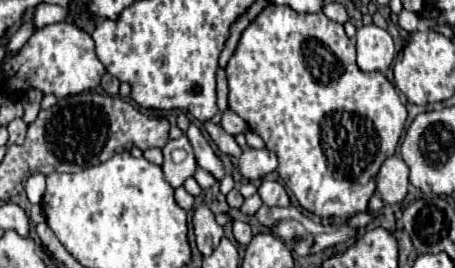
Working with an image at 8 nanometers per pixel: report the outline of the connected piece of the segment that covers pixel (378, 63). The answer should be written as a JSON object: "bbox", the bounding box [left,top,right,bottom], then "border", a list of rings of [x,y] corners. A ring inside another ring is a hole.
{"bbox":[356,24,394,72],"border":[[[374,24],[362,26],[356,32],[356,64],[362,72],[386,72],[394,58],[394,42],[392,36]]]}

